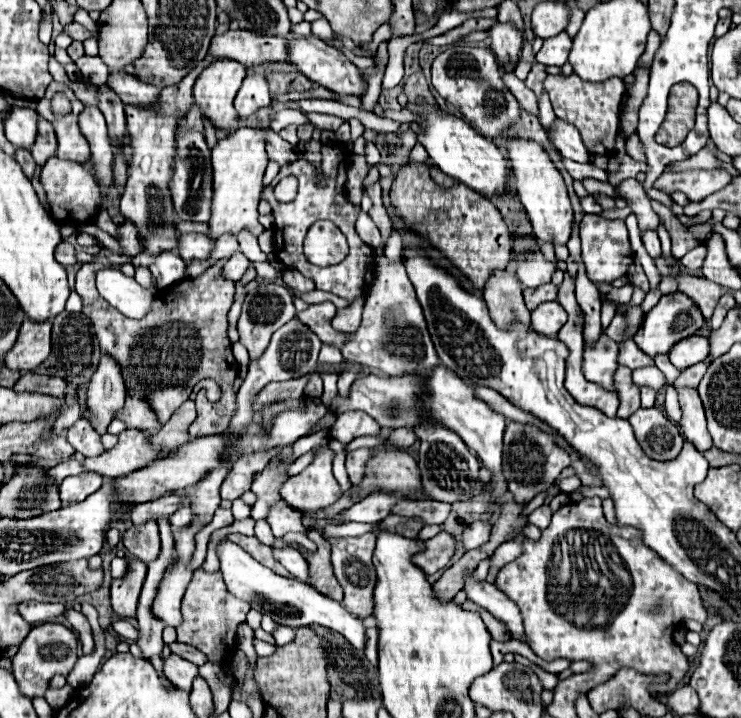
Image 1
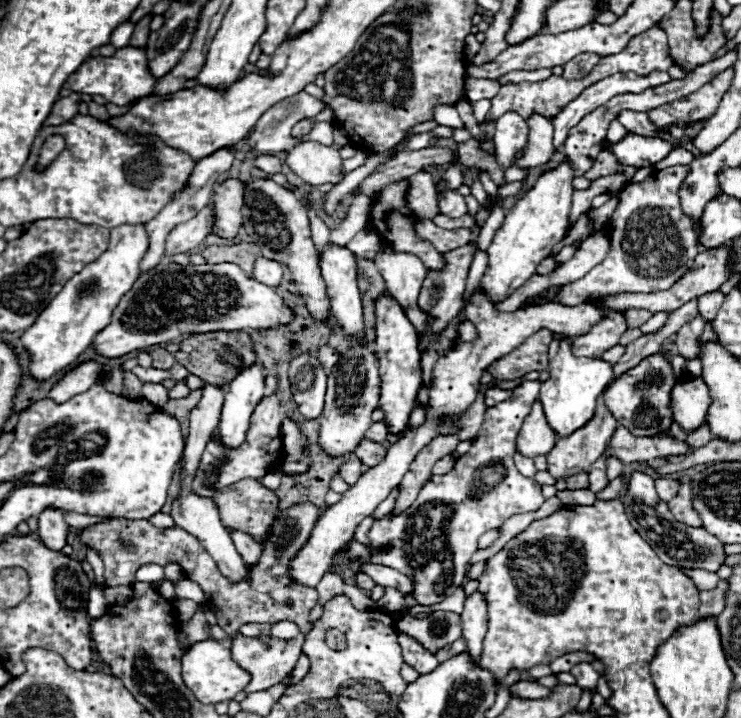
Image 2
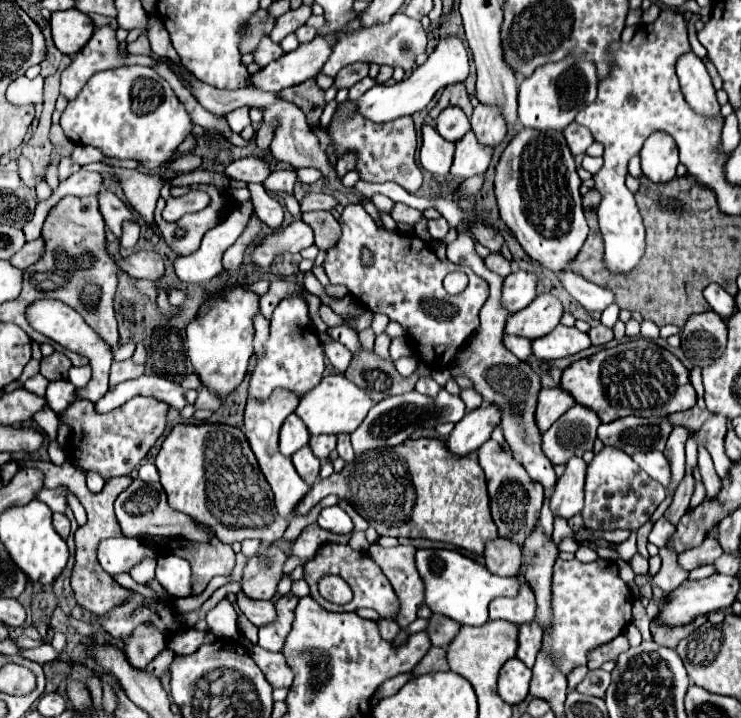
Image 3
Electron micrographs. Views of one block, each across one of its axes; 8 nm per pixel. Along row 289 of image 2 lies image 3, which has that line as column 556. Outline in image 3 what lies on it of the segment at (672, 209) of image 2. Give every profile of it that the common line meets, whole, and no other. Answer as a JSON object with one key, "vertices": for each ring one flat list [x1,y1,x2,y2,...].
{"vertices":[[556,560,552,578,552,622,544,638,546,650,552,654,552,664,562,674,570,674,576,666,588,664,590,650,608,644,632,620,632,594,628,584,618,574,618,564,612,560,594,560,582,564,578,560]]}

